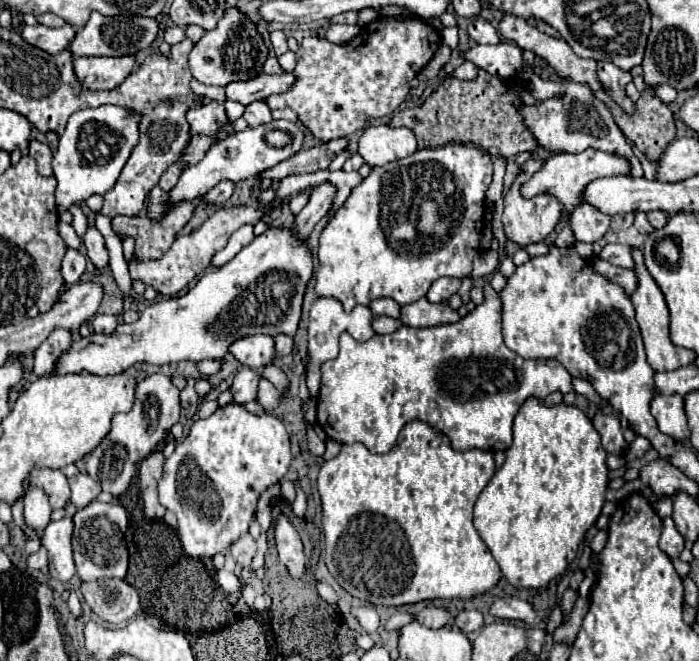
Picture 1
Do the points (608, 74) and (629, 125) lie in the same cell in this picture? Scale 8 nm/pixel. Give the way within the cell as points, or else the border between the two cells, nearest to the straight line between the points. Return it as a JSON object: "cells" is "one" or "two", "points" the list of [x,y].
{"cells":"two","points":[[603,90],[614,98],[619,108],[623,109],[623,112],[628,112],[631,115],[635,109],[634,102]]}

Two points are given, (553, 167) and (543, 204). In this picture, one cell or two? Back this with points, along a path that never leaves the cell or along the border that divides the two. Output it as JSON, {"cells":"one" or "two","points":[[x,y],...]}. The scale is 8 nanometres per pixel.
{"cells":"two","points":[[525,197],[532,198],[541,195],[542,193],[549,193],[551,196],[556,197],[556,199],[560,201],[560,203],[563,205],[563,209]]}

